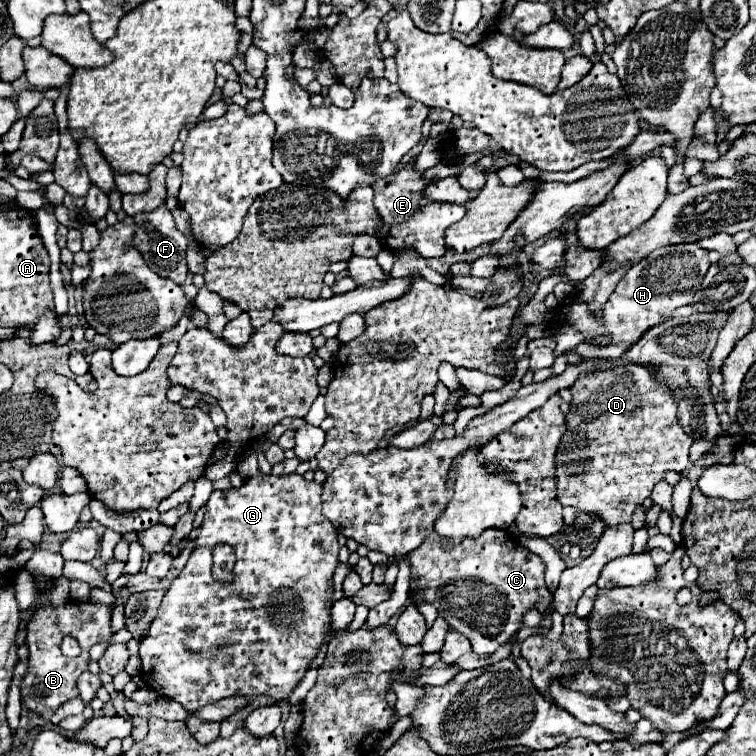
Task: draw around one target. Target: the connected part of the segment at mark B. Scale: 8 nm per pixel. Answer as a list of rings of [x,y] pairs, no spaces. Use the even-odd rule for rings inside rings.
[[[70,601],[64,607],[54,605],[40,605],[30,621],[28,621],[28,669],[26,675],[20,681],[20,695],[22,695],[22,707],[28,711],[42,715],[44,719],[50,719],[54,711],[78,697],[78,687],[76,679],[80,673],[88,669],[88,651],[96,643],[104,643],[112,637],[110,631],[110,615],[112,609],[102,603],[80,603],[80,601]],[[64,635],[72,635],[78,645],[82,647],[82,657],[80,659],[66,659],[60,651],[60,643]]]

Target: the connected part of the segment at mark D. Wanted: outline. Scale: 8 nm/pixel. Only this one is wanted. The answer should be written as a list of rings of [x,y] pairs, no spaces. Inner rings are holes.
[[[620,363],[612,369],[606,369],[606,367],[596,367],[596,371],[588,371],[584,375],[580,375],[580,379],[576,381],[576,385],[572,387],[572,405],[570,405],[570,413],[566,415],[566,423],[568,423],[568,431],[566,435],[562,437],[560,441],[560,447],[558,447],[558,453],[556,453],[556,477],[558,477],[558,501],[564,505],[564,507],[576,507],[576,509],[584,509],[584,511],[590,511],[590,513],[596,513],[602,521],[606,521],[608,527],[614,527],[614,525],[620,525],[620,523],[630,523],[632,521],[632,513],[638,505],[644,503],[646,497],[650,497],[652,489],[656,483],[664,481],[664,475],[668,471],[684,471],[688,467],[692,467],[688,455],[690,455],[690,445],[692,445],[692,439],[684,433],[684,429],[680,427],[678,419],[676,419],[676,399],[674,399],[674,391],[668,389],[668,385],[660,385],[654,375],[646,369],[646,367],[640,367],[640,365],[632,365],[632,363]]]

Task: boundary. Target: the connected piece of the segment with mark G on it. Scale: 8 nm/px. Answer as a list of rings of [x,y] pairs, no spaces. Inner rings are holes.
[[[256,473],[254,477],[246,479],[242,483],[242,487],[234,489],[224,489],[224,491],[214,491],[206,503],[206,513],[204,513],[204,521],[200,527],[200,533],[194,541],[194,549],[192,555],[186,563],[186,567],[180,571],[180,575],[174,579],[174,583],[170,585],[168,593],[162,599],[162,605],[158,609],[156,619],[152,621],[148,635],[140,641],[140,659],[142,659],[142,679],[146,681],[146,685],[150,689],[154,689],[156,693],[170,697],[174,701],[178,701],[180,705],[184,705],[184,709],[188,709],[190,713],[194,713],[196,709],[216,703],[224,697],[232,697],[232,695],[246,695],[250,701],[260,697],[260,695],[270,695],[276,699],[284,699],[298,683],[300,679],[306,675],[310,663],[314,661],[322,639],[326,635],[332,633],[330,627],[330,605],[332,605],[332,573],[338,565],[338,533],[334,529],[334,525],[322,515],[320,507],[320,497],[322,497],[322,485],[318,485],[316,481],[306,481],[302,475],[292,473],[292,475],[284,475],[284,477],[274,477],[274,475],[264,475],[264,473]],[[216,543],[228,543],[232,545],[234,553],[236,553],[236,565],[234,565],[234,583],[218,583],[212,577],[212,549]]]

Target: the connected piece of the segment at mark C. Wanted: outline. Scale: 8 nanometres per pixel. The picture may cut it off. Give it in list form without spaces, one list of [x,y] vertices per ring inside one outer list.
[[[488,529],[476,539],[464,539],[460,545],[454,545],[452,549],[442,547],[442,539],[432,533],[424,543],[408,553],[410,561],[410,591],[412,591],[412,605],[416,605],[418,599],[426,603],[434,603],[438,609],[438,615],[446,619],[450,631],[462,633],[474,653],[488,653],[492,655],[500,645],[514,643],[516,633],[522,629],[522,617],[526,611],[536,609],[540,613],[546,611],[546,607],[552,601],[552,593],[546,589],[544,583],[544,563],[538,555],[522,549],[506,531]]]

